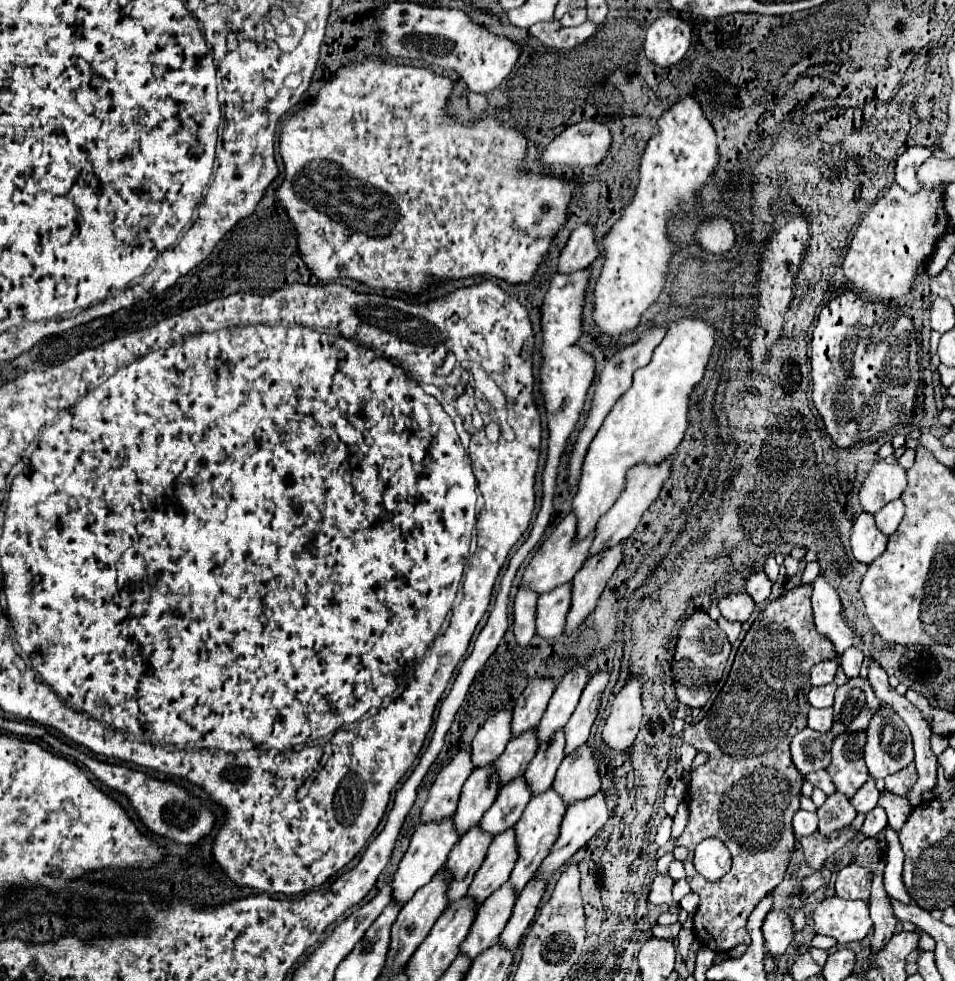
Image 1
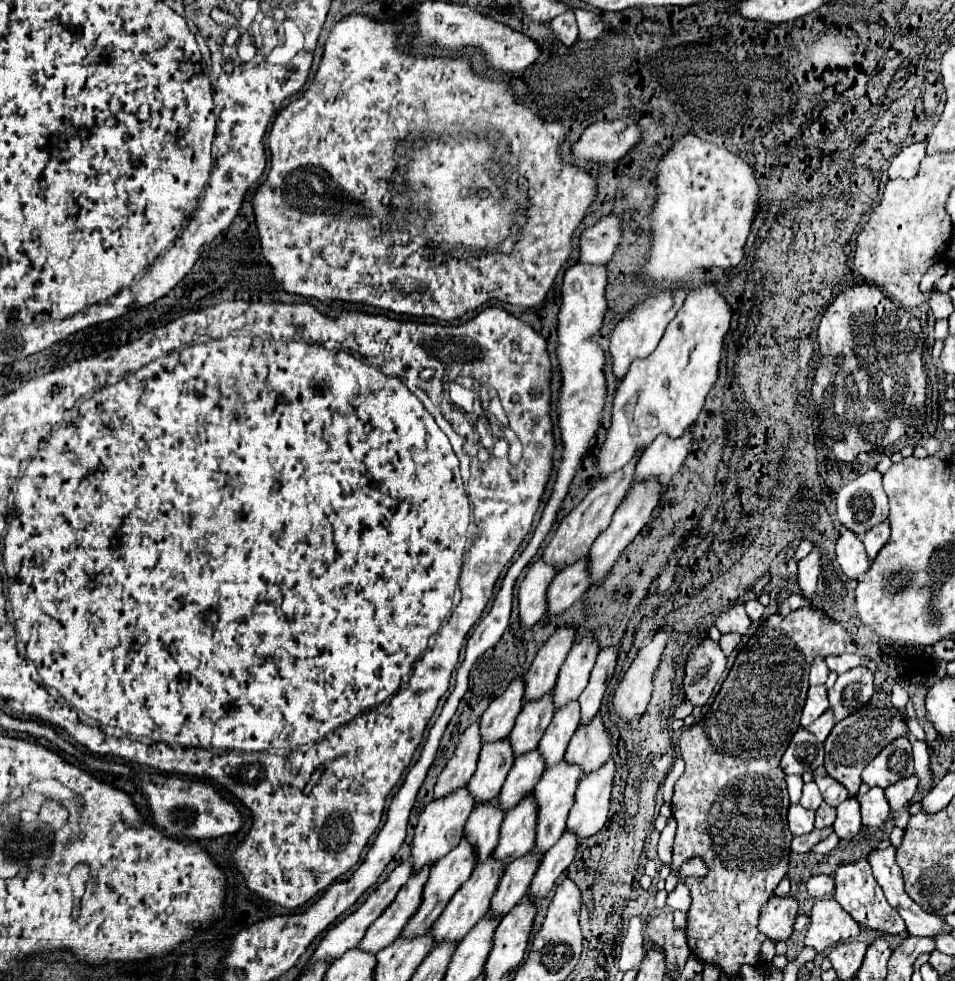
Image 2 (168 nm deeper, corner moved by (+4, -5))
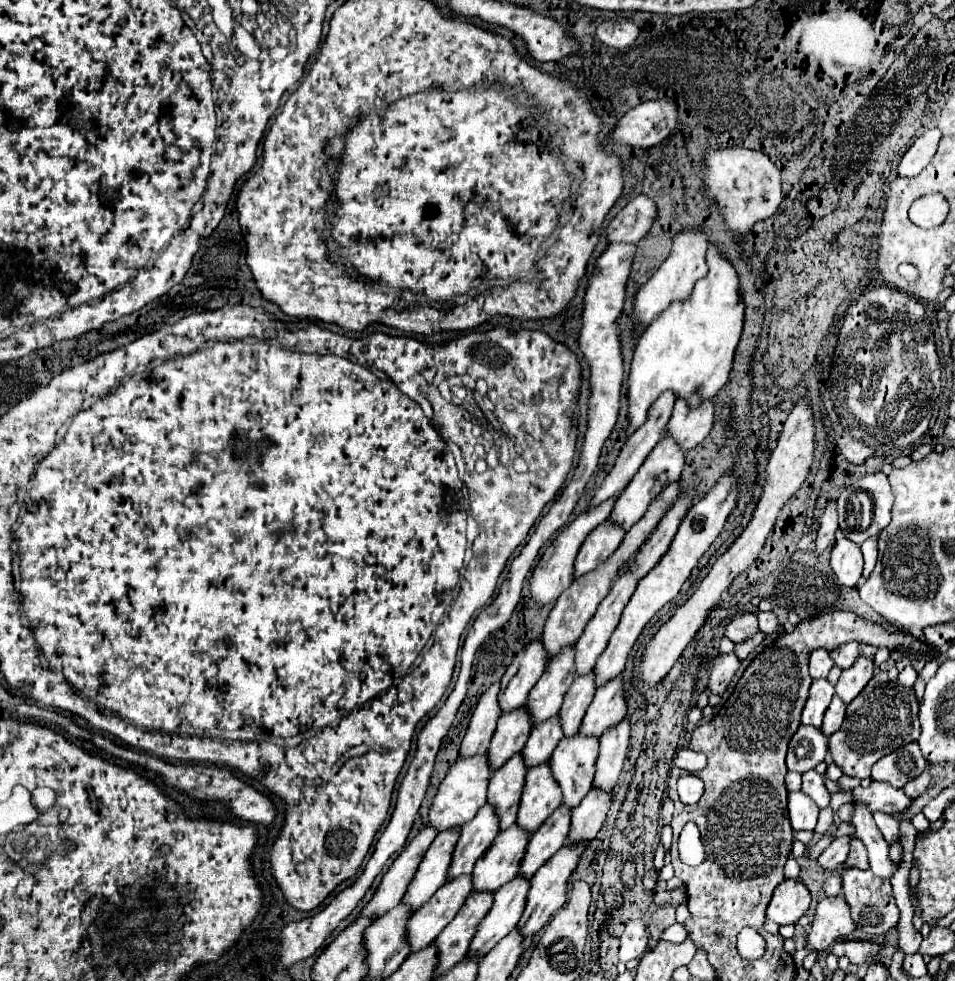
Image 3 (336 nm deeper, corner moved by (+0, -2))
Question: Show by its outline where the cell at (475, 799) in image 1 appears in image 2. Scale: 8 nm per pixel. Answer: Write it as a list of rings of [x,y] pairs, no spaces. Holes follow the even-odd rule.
[[[509,739],[483,743],[477,771],[469,781],[469,791],[477,803],[495,799],[499,795],[499,787],[507,777],[507,771],[513,767],[515,755]]]

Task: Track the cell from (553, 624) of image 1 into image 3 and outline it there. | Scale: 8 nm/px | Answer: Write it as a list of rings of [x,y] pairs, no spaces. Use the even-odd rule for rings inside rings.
[[[603,522],[601,526],[597,526],[585,538],[585,542],[577,554],[573,578],[581,578],[587,572],[593,572],[599,564],[605,564],[607,558],[619,548],[623,538],[625,538],[625,532],[613,524]]]

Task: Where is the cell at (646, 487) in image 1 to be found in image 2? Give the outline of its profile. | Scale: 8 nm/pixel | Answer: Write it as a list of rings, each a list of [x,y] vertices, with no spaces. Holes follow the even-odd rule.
[[[685,431],[679,439],[669,439],[667,435],[659,435],[639,459],[633,481],[655,477],[663,487],[667,487],[671,477],[677,473],[683,459],[691,451],[691,443],[693,443],[691,431]]]

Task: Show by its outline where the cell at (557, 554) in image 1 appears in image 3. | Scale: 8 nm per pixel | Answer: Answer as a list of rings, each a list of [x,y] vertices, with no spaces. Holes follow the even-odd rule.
[[[663,392],[663,396],[657,398],[657,402],[655,402],[655,404],[651,406],[651,410],[649,410],[647,422],[645,422],[641,428],[637,428],[637,432],[631,434],[629,440],[625,442],[625,446],[621,448],[621,452],[619,452],[619,456],[617,456],[617,460],[615,460],[615,466],[611,468],[611,472],[607,474],[607,478],[603,480],[603,484],[599,486],[599,490],[597,490],[595,498],[591,500],[589,508],[599,506],[601,502],[613,498],[617,492],[621,492],[621,490],[625,490],[625,488],[629,486],[631,478],[635,476],[635,472],[639,470],[639,466],[645,462],[645,456],[647,456],[647,454],[655,448],[655,444],[663,438],[663,430],[665,430],[665,424],[667,424],[667,420],[669,420],[669,416],[671,416],[673,404],[675,404],[675,394],[673,394],[673,392]]]

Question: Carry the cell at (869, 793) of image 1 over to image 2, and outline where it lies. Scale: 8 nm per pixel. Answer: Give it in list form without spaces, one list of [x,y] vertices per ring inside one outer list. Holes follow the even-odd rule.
[[[855,797],[837,805],[837,819],[833,823],[833,829],[841,839],[853,839],[859,833],[861,815],[859,815],[859,803]]]

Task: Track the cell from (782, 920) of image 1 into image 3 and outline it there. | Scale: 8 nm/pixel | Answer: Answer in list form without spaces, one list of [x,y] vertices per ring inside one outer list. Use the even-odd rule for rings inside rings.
[[[783,880],[767,906],[767,920],[777,922],[779,926],[795,924],[809,908],[811,896],[809,890],[799,880]]]

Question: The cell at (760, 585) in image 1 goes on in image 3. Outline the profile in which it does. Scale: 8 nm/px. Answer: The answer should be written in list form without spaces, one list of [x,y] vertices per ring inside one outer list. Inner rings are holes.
[[[757,610],[757,618],[759,618],[759,630],[763,634],[771,634],[771,632],[779,630],[779,622],[777,622],[777,616],[773,612]]]

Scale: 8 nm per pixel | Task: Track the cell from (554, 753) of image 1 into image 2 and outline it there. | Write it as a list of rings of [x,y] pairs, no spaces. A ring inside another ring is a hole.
[[[569,701],[567,705],[563,705],[555,711],[551,725],[547,727],[545,735],[539,741],[539,751],[545,757],[547,767],[553,767],[555,763],[559,763],[565,757],[565,749],[567,749],[573,733],[577,731],[579,721],[581,721],[581,711],[579,711],[577,701]]]

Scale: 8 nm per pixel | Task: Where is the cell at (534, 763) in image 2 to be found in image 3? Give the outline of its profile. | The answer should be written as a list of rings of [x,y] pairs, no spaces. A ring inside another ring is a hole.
[[[557,716],[549,718],[543,724],[533,726],[531,736],[521,752],[525,766],[533,768],[537,764],[545,764],[551,758],[551,752],[557,748],[561,738],[563,738],[563,732],[561,732]]]

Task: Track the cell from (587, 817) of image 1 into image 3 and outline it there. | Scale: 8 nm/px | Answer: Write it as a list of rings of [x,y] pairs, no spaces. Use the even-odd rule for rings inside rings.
[[[623,720],[615,728],[607,730],[601,738],[601,748],[597,756],[597,770],[595,770],[595,780],[593,788],[599,792],[611,794],[613,788],[617,786],[619,772],[623,768],[623,760],[627,754],[627,744],[629,744],[629,722]]]

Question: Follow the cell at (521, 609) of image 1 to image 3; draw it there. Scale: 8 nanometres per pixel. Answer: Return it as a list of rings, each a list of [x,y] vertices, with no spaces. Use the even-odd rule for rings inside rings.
[[[617,496],[603,502],[603,504],[599,504],[591,512],[579,514],[567,528],[563,528],[557,534],[557,538],[551,542],[551,546],[545,548],[545,552],[543,552],[541,560],[537,562],[537,566],[535,566],[533,574],[531,574],[531,580],[529,580],[529,592],[531,592],[531,598],[537,604],[541,604],[541,606],[553,604],[561,596],[561,592],[565,592],[571,586],[571,582],[573,582],[573,562],[575,562],[575,556],[577,556],[583,540],[589,536],[589,532],[593,528],[597,528],[601,522],[605,522],[605,518],[611,514],[611,508],[613,508],[615,500],[617,500]]]

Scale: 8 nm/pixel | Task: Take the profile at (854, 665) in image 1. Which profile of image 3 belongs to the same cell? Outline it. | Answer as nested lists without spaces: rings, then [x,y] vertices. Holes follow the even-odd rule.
[[[857,642],[843,644],[841,648],[835,648],[831,652],[831,660],[841,668],[851,668],[851,664],[855,664],[857,658],[859,658],[859,644]]]

